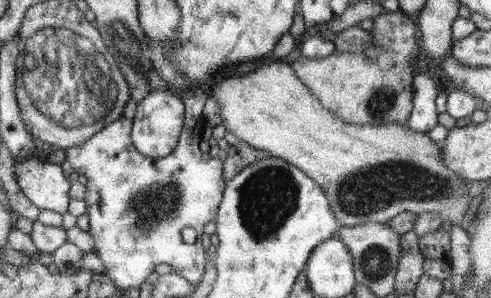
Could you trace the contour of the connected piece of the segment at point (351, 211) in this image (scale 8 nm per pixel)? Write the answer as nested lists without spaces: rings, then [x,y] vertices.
[[[282,60],[266,64],[250,73],[246,73],[243,76],[228,76],[220,74],[216,83],[212,82],[214,89],[212,90],[213,97],[218,101],[219,113],[222,117],[222,125],[226,128],[226,131],[232,132],[240,141],[244,141],[246,144],[257,148],[258,150],[268,151],[270,156],[278,157],[285,160],[296,168],[304,171],[306,176],[309,176],[314,182],[320,185],[323,193],[331,204],[332,212],[336,217],[339,225],[344,226],[358,226],[360,224],[366,224],[368,222],[387,222],[392,220],[397,214],[401,212],[413,212],[416,215],[426,212],[436,212],[441,214],[442,220],[449,220],[451,224],[460,222],[463,215],[469,207],[469,180],[463,179],[458,176],[456,172],[451,171],[446,167],[441,157],[441,145],[432,141],[426,133],[412,132],[410,128],[406,126],[398,126],[398,124],[384,124],[382,126],[368,125],[368,124],[349,124],[343,121],[339,116],[336,116],[333,112],[330,112],[326,107],[321,105],[321,102],[310,92],[310,89],[295,75],[294,69]]]

